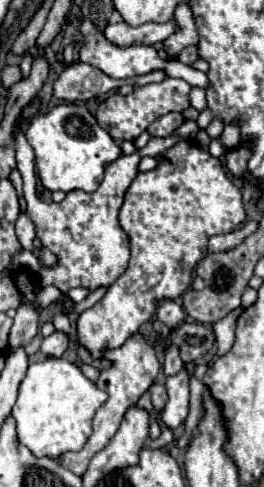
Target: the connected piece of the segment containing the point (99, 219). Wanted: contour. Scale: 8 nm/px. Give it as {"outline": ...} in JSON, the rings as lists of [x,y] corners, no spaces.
{"outline":[[[184,121],[178,129],[174,129],[168,137],[152,137],[148,141],[148,145],[132,155],[122,155],[118,157],[114,163],[110,163],[110,167],[106,167],[106,175],[100,183],[100,187],[94,191],[94,193],[84,193],[84,191],[70,191],[66,193],[66,199],[62,203],[44,203],[39,198],[36,188],[36,181],[32,181],[32,169],[34,169],[34,149],[28,145],[22,129],[18,131],[16,135],[16,161],[18,161],[18,171],[22,173],[22,179],[24,179],[24,197],[28,201],[28,213],[36,225],[36,235],[38,239],[42,241],[42,245],[46,245],[52,253],[58,255],[58,265],[56,267],[42,267],[40,269],[40,285],[56,285],[62,293],[66,293],[68,289],[72,287],[88,287],[90,291],[94,291],[96,287],[100,285],[112,285],[128,267],[128,257],[130,257],[130,241],[128,241],[128,235],[126,231],[120,227],[118,223],[118,213],[120,213],[120,207],[122,207],[122,201],[124,201],[124,193],[126,189],[130,187],[130,183],[134,181],[134,177],[138,175],[138,163],[144,155],[158,155],[158,153],[164,153],[166,149],[174,147],[176,139],[188,139],[192,141],[198,133],[198,127],[196,127],[196,121]]]}

